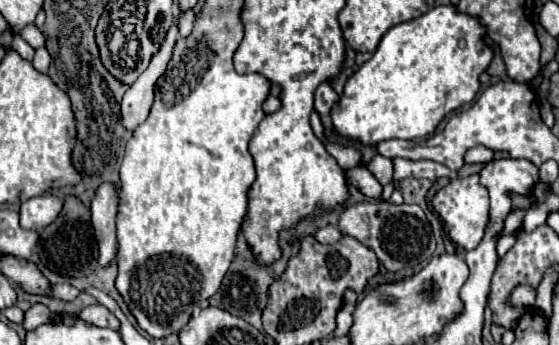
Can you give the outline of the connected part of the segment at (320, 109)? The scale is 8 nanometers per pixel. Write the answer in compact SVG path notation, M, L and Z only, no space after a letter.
M323 81L316 89L314 109L321 115L321 121L323 121L323 125L325 125L327 129L333 129L333 127L331 127L329 113L331 113L333 103L337 103L337 99L339 99L339 95L331 89L331 85L329 85L327 81Z

